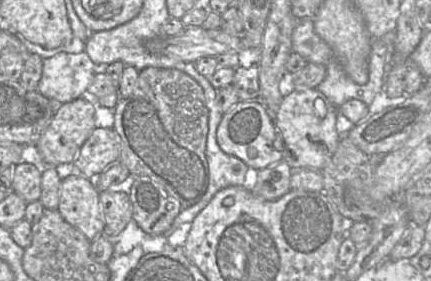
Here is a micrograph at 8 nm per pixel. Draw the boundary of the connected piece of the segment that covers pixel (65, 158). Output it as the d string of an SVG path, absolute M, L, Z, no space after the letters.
M82 96L71 102L60 105L55 116L36 145L45 163L57 166L62 163L71 163L75 160L80 148L96 128L96 107L96 102L89 96Z

